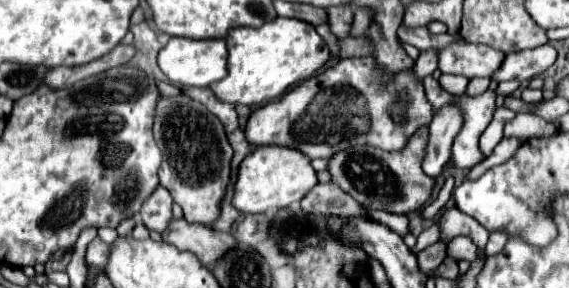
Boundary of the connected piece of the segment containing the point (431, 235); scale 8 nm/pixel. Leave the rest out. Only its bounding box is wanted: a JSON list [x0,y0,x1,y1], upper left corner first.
[414,225,440,253]

